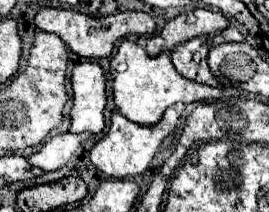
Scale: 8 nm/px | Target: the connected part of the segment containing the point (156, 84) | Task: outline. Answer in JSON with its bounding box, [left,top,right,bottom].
[109,39,223,125]

